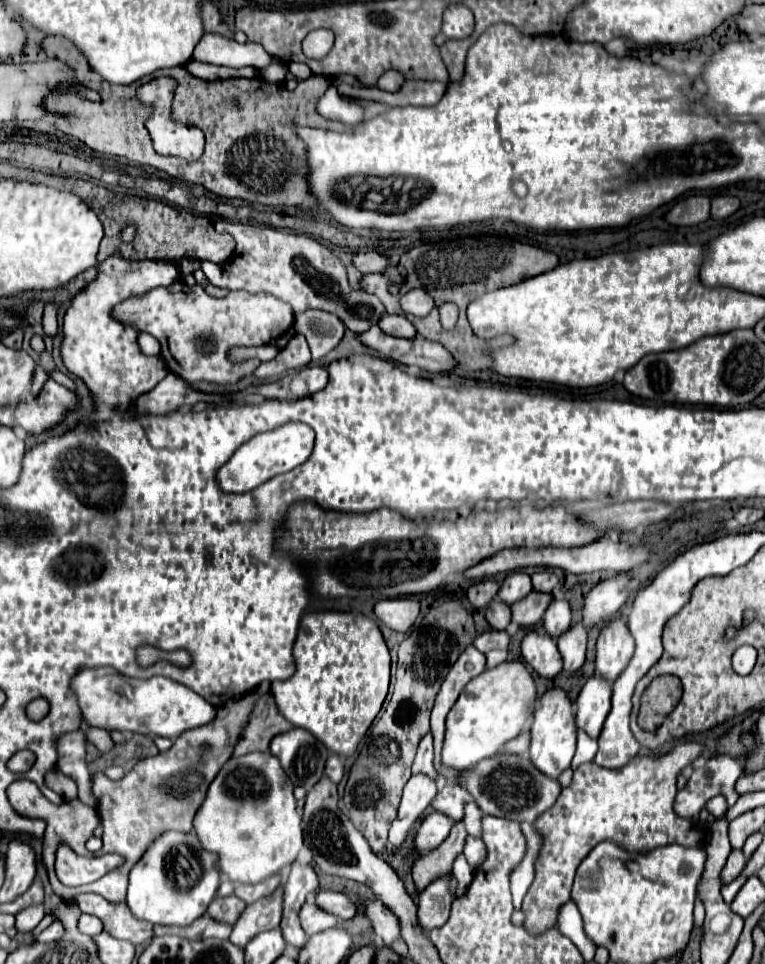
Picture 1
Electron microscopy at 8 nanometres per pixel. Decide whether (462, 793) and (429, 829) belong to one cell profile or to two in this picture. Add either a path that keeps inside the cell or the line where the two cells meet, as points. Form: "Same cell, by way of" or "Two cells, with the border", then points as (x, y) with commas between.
Two cells, with the border (430, 810), (441, 812), (442, 814), (448, 816), (448, 818), (451, 818), (454, 822)

